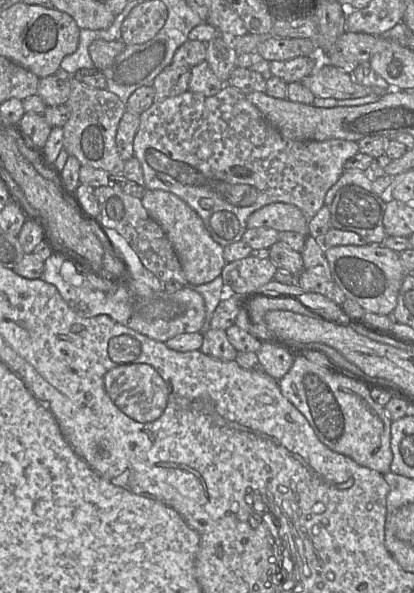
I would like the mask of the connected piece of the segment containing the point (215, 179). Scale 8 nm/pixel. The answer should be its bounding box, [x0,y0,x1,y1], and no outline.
[133,85,359,247]

